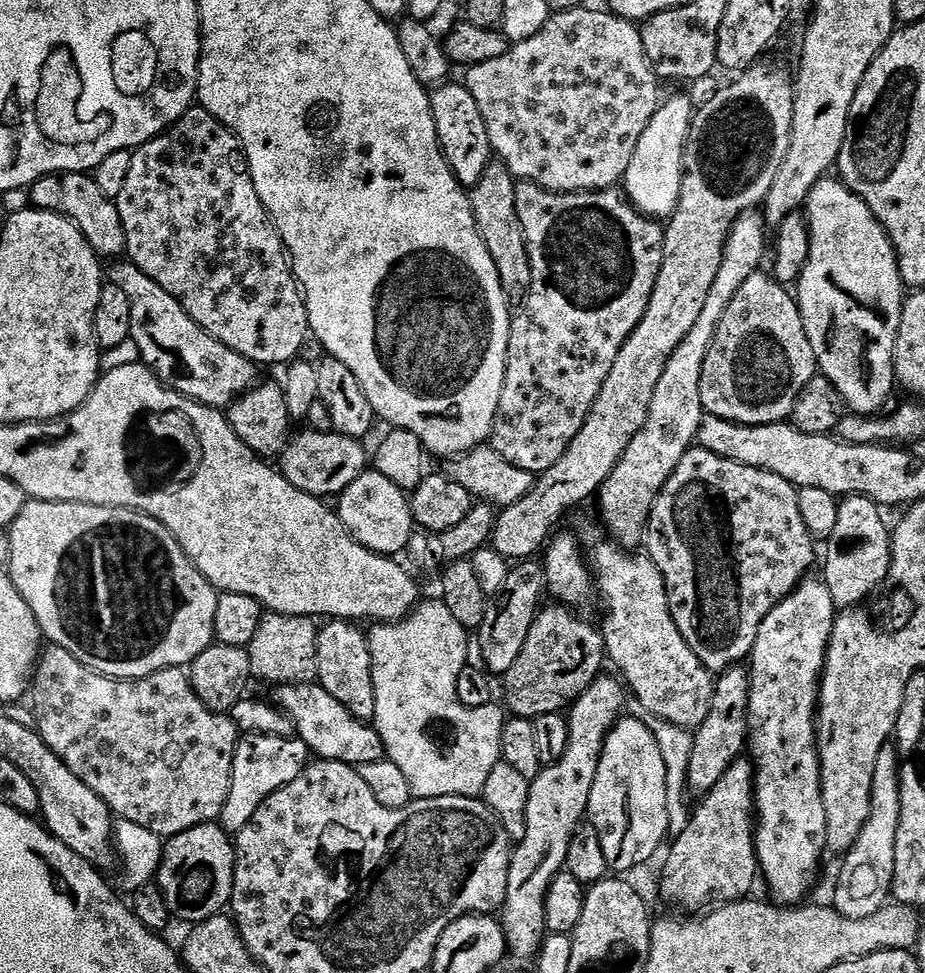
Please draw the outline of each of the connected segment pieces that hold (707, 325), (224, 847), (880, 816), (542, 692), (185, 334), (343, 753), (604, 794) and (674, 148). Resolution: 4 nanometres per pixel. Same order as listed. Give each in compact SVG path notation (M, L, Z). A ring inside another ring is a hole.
M756 210L744 213L732 223L732 229L722 254L722 264L718 266L718 276L714 278L714 284L710 286L710 294L707 295L706 302L702 305L702 314L698 314L694 326L690 326L690 334L686 334L686 338L682 338L682 342L676 347L674 354L668 357L666 370L662 370L662 378L658 378L654 398L650 398L650 414L646 418L646 426L642 426L642 430L638 434L634 434L634 442L630 442L630 446L626 446L626 454L622 454L618 466L614 466L610 478L600 488L598 501L600 500L600 512L604 515L603 527L611 533L616 543L625 549L635 549L632 547L639 540L641 543L645 539L648 515L652 512L658 494L666 486L670 474L674 474L678 462L682 462L682 458L689 448L697 443L700 423L704 421L706 415L700 397L702 366L706 362L710 342L718 330L718 322L722 322L722 314L726 314L726 306L730 306L730 301L734 299L734 294L738 294L742 282L746 282L746 278L750 278L750 274L761 271L763 264L760 263L764 260L764 231L766 231L764 217Z
M219 823L199 824L171 837L164 845L164 857L155 879L162 890L162 898L166 898L169 913L185 920L188 926L221 915L232 903L235 861L233 837Z
M893 743L884 744L879 751L871 782L871 810L862 834L843 857L832 906L844 917L857 920L877 913L888 902L894 876L894 844L897 842L898 822L901 820L900 759Z
M552 606L556 608L541 607L540 613L534 618L534 626L530 626L530 634L526 634L526 642L522 646L522 654L518 654L517 661L514 666L510 666L510 670L502 677L504 684L504 701L503 707L507 709L512 716L521 716L527 720L535 722L542 714L554 714L555 712L563 713L576 699L578 699L587 688L602 675L606 668L606 653L604 650L604 634L599 627L596 628L588 620L583 620L580 616L575 616L573 609L568 606Z
M116 262L112 269L107 269L107 283L126 290L130 298L130 339L137 344L141 361L156 377L199 404L211 408L227 409L236 403L239 397L255 388L258 383L258 366L253 360L247 360L242 354L222 346L154 278L142 274L138 266L131 262ZM124 263L124 264L120 264Z
M319 683L277 684L271 691L271 703L288 716L295 728L295 735L306 742L313 757L353 766L385 759L384 743L378 730L371 723L354 718L354 714L350 714L350 710L346 710L334 694L326 694Z
M621 718L612 727L612 732L606 738L600 755L594 790L590 790L588 816L590 822L598 830L598 838L602 842L602 854L606 854L608 867L616 874L628 874L624 872L646 863L659 850L664 836L669 835L666 762L662 762L662 750L658 750L658 742L651 730L644 725L643 719Z
M672 96L656 109L650 126L642 130L638 150L630 158L630 166L622 181L623 191L632 205L653 218L668 218L675 212L680 201L682 178L684 177L684 147L688 145L688 131L692 128L694 103L688 96Z

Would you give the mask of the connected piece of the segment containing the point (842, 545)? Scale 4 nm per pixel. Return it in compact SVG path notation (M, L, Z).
M845 496L839 501L838 526L834 526L831 536L827 537L828 553L823 553L824 573L822 579L830 590L837 609L847 610L865 603L864 599L875 590L879 584L883 585L892 568L892 538L889 525L884 525L881 505L876 504L869 496Z

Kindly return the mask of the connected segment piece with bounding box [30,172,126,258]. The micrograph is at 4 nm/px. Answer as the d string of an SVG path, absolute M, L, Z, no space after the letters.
M51 172L30 185L31 207L47 212L57 212L76 221L78 230L90 242L97 256L120 258L126 252L126 230L122 230L122 218L116 209L116 201L98 190L95 179L86 172Z

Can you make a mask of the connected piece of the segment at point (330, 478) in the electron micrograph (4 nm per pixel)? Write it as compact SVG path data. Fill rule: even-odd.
M303 430L291 437L278 457L278 471L298 490L311 496L340 495L355 479L366 471L370 457L361 441L337 432Z

